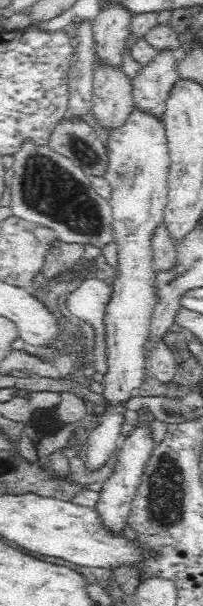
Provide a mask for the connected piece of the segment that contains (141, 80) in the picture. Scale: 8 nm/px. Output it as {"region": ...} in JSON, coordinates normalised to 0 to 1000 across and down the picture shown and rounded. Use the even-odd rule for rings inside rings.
{"region":[[[852,83],[778,86],[739,106],[704,109],[645,139],[655,177],[764,196],[788,196],[833,152],[872,134],[867,104],[882,87]]]}

